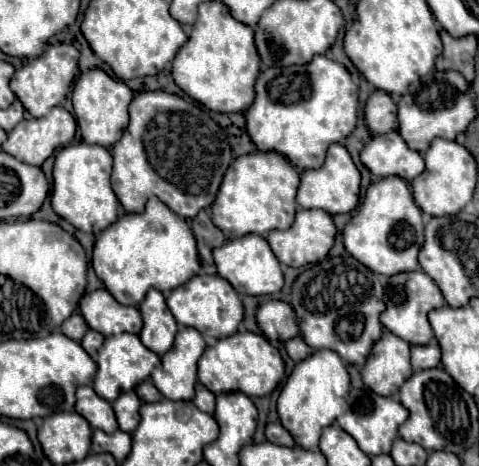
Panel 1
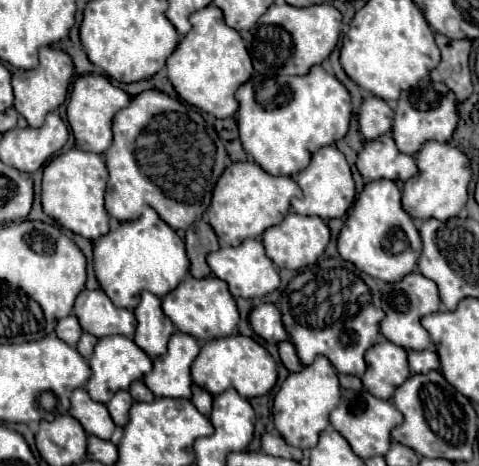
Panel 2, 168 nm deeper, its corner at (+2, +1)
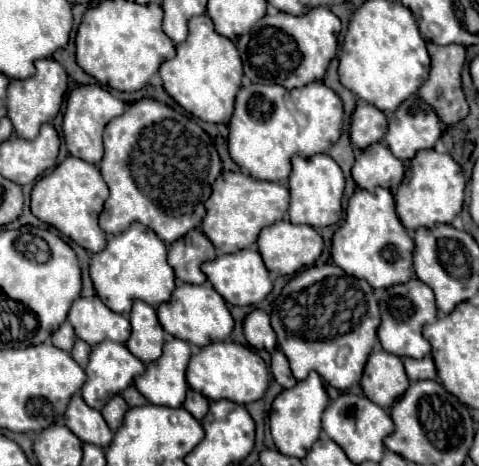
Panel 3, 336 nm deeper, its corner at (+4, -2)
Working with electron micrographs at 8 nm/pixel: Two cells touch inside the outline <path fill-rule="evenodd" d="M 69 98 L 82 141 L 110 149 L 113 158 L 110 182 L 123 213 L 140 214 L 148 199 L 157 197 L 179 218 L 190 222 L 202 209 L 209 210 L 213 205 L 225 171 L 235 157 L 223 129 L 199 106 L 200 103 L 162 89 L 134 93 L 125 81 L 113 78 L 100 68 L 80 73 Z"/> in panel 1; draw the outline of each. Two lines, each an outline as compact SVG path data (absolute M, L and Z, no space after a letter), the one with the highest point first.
M100 68L82 72L76 77L69 96L72 101L74 118L85 144L112 148L121 138L130 121L128 109L134 92L125 81L113 78Z
M162 89L134 93L128 109L129 124L119 141L110 148L113 158L110 182L123 213L140 214L148 199L157 197L179 218L190 222L202 209L209 210L213 205L225 171L235 157L223 129L199 105Z

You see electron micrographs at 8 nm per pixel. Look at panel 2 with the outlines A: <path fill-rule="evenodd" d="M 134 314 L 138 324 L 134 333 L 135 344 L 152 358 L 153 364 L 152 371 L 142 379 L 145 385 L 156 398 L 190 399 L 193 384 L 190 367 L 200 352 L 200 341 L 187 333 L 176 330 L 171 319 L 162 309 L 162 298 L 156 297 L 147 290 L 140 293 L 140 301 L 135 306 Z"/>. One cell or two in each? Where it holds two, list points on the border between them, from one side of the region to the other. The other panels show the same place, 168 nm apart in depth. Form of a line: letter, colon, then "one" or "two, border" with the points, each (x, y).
A: two, border (176, 331), (169, 337), (164, 353), (152, 358)

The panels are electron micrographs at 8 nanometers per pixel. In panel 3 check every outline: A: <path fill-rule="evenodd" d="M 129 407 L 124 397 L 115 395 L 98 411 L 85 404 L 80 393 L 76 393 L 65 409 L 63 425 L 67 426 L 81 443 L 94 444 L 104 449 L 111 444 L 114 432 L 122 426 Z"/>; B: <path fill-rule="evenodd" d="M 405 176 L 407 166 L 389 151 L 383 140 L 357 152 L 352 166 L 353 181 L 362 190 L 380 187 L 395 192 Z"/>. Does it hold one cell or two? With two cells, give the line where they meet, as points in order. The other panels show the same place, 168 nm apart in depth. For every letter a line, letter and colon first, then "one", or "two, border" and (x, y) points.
A: two, border (100, 410), (104, 422), (113, 433)
B: one

